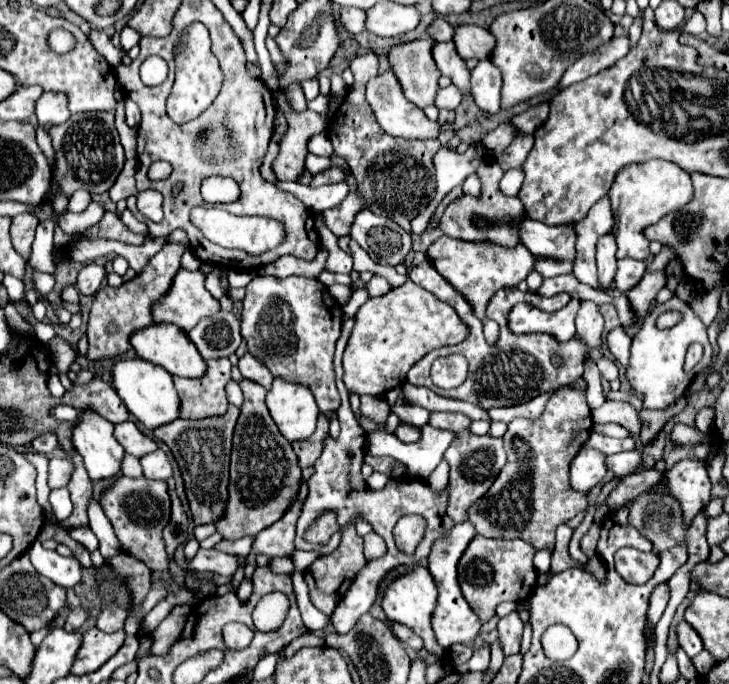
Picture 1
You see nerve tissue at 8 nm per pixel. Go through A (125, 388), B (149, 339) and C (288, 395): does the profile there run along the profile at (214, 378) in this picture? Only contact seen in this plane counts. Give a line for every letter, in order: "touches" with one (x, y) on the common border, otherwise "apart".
A: touches (177, 394)
B: touches (193, 377)
C: apart

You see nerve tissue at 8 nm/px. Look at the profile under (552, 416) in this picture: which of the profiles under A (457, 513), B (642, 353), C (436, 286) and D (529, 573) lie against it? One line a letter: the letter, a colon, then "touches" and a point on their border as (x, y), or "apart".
A: touches (493, 481)
B: apart
C: touches (560, 386)
D: touches (508, 538)

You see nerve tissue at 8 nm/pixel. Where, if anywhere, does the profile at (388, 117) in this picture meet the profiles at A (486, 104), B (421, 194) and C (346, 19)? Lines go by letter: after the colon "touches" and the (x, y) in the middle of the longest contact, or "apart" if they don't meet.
A: apart
B: touches (380, 125)
C: apart

